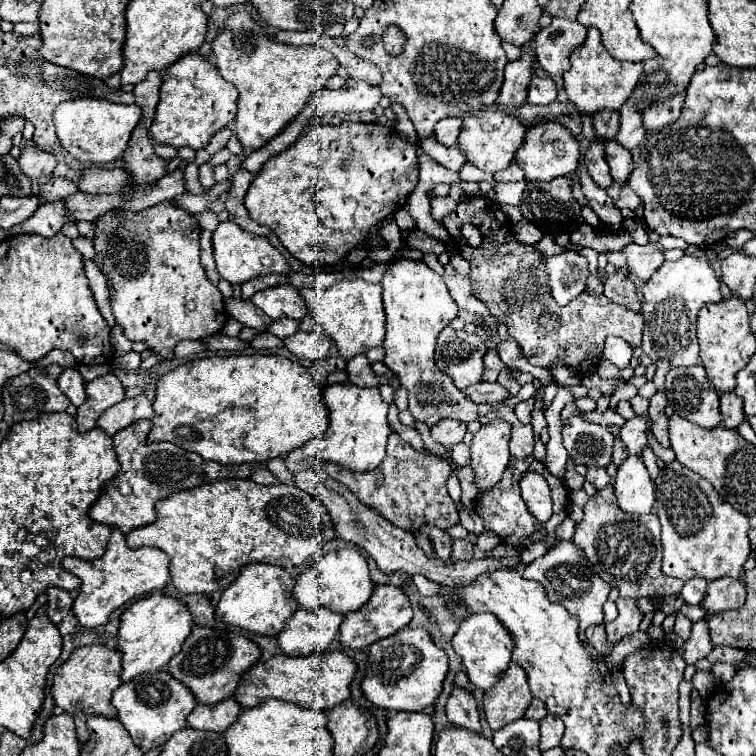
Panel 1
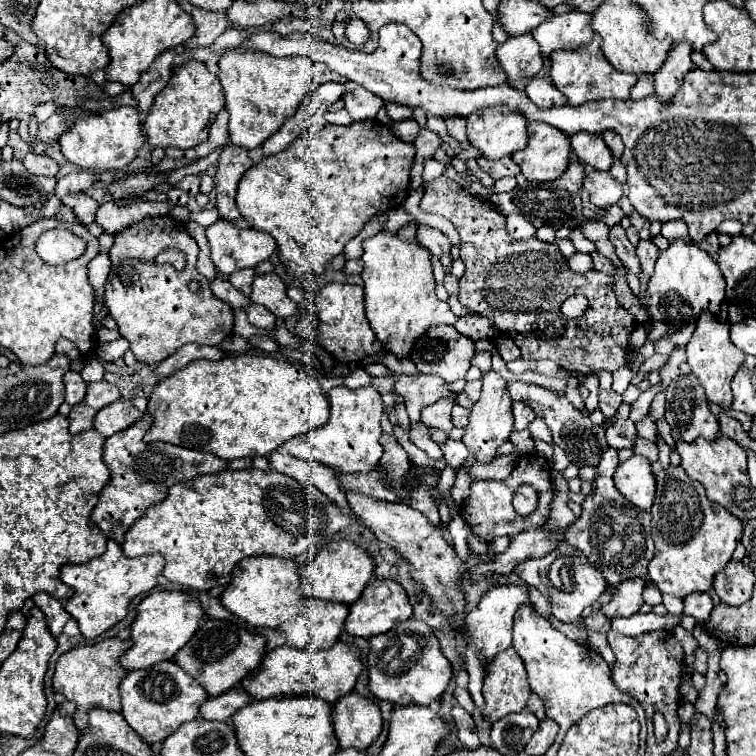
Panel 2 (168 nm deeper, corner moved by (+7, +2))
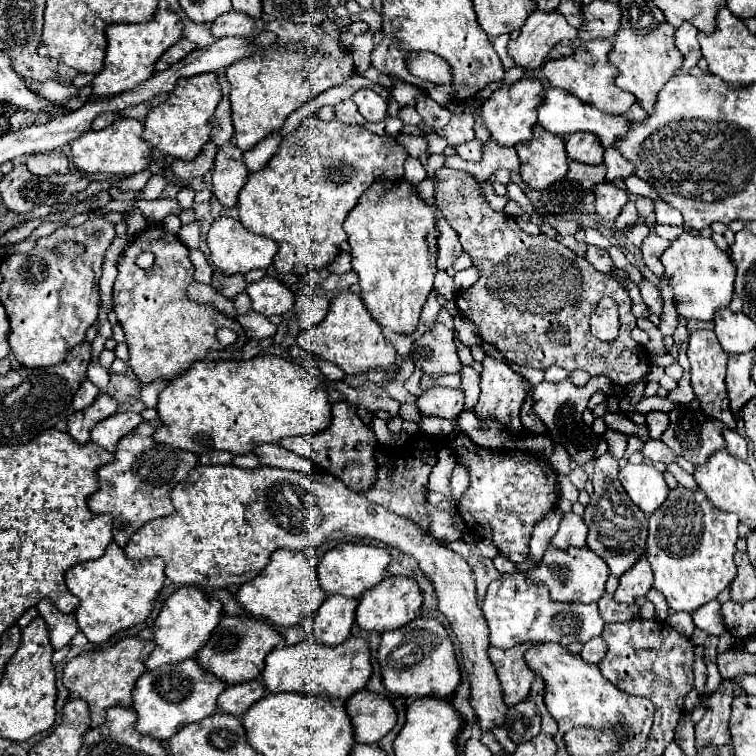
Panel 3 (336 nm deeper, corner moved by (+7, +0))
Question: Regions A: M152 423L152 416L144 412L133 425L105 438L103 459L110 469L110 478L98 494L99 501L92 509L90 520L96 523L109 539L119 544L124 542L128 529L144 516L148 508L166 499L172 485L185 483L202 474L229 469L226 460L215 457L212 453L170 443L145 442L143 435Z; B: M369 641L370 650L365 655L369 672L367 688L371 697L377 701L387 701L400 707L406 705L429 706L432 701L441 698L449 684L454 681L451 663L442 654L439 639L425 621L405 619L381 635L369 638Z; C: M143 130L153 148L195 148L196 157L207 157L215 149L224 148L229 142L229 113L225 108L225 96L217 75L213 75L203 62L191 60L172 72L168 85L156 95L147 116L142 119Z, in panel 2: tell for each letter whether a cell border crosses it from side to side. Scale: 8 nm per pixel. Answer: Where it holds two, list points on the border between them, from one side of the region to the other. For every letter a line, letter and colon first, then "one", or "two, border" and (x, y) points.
A: one
B: one
C: two, border (224, 108), (211, 120), (207, 138), (195, 148)

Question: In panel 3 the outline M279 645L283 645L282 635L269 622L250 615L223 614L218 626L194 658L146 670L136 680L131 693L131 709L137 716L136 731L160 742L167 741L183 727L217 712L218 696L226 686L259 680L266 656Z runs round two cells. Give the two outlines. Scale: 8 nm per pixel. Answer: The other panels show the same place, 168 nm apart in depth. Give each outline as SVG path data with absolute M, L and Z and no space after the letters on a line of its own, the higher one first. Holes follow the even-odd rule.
M223 614L209 639L198 649L195 662L205 673L214 675L224 685L241 685L259 680L265 667L265 658L275 647L283 645L283 638L273 626L259 618Z
M193 658L146 670L136 680L131 693L131 709L137 716L135 729L140 735L150 736L160 742L167 741L183 727L217 712L218 696L226 686L214 675L202 671Z

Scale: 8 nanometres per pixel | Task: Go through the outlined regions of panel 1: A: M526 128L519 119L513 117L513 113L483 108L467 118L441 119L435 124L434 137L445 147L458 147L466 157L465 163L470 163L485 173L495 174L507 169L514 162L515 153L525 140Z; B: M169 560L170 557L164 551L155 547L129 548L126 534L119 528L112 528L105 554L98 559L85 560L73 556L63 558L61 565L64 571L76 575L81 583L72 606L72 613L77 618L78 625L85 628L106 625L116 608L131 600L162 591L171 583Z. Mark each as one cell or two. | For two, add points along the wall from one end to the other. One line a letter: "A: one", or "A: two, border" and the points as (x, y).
A: two, border (462, 118), (457, 136), (458, 146)
B: one

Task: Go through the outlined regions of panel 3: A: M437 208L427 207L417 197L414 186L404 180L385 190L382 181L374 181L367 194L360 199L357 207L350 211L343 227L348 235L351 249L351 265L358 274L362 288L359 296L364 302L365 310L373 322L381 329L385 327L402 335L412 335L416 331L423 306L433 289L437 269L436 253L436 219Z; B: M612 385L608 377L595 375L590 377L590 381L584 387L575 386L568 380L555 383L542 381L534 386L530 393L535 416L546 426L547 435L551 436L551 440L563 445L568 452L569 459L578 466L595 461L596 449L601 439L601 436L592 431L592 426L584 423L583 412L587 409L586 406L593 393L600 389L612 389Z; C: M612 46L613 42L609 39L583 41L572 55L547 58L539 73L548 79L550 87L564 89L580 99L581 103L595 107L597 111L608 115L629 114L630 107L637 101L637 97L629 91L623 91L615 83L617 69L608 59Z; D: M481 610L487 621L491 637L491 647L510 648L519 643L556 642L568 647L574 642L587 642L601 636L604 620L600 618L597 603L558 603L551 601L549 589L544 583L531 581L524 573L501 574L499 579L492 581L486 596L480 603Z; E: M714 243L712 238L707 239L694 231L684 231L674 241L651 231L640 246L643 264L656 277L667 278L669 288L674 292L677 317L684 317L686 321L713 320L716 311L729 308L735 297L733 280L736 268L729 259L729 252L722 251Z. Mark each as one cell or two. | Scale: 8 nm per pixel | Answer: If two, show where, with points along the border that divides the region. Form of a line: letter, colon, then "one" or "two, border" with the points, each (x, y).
A: one
B: one
C: one
D: one
E: two, border (671, 241), (659, 257), (663, 266), (663, 277)

